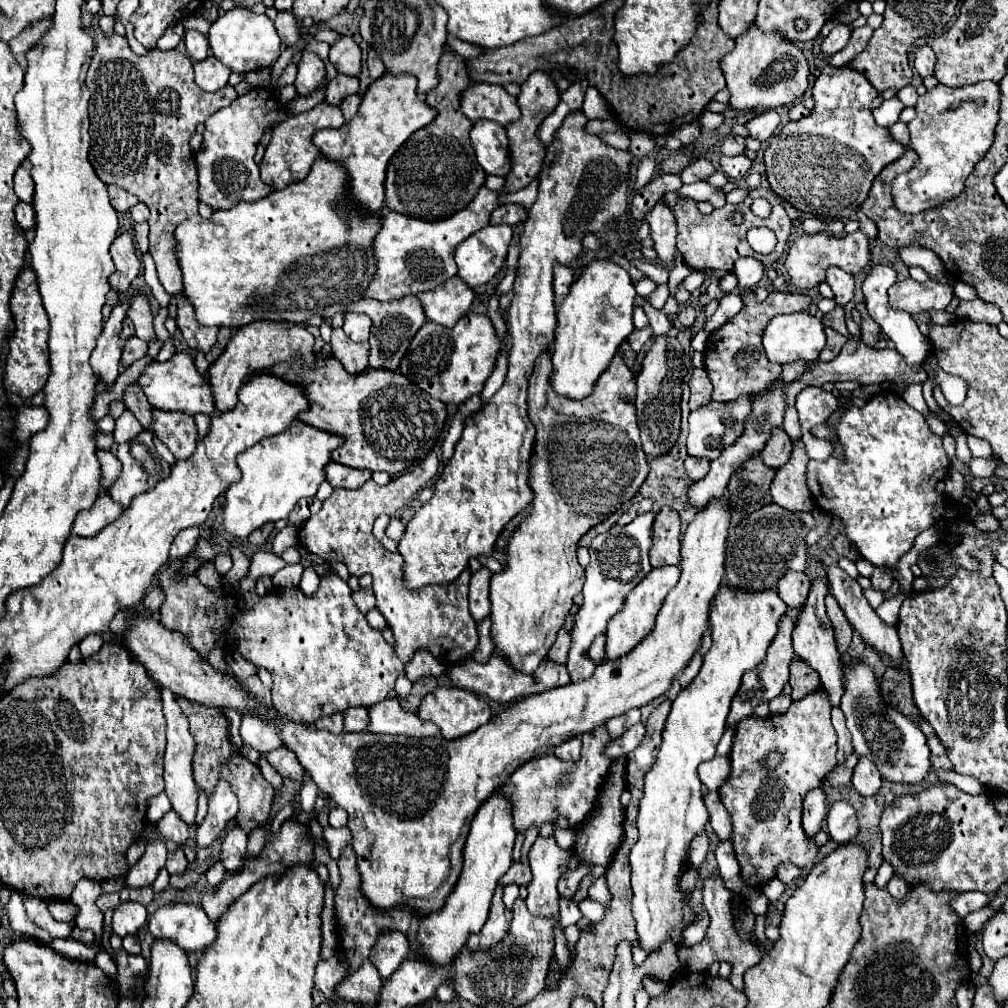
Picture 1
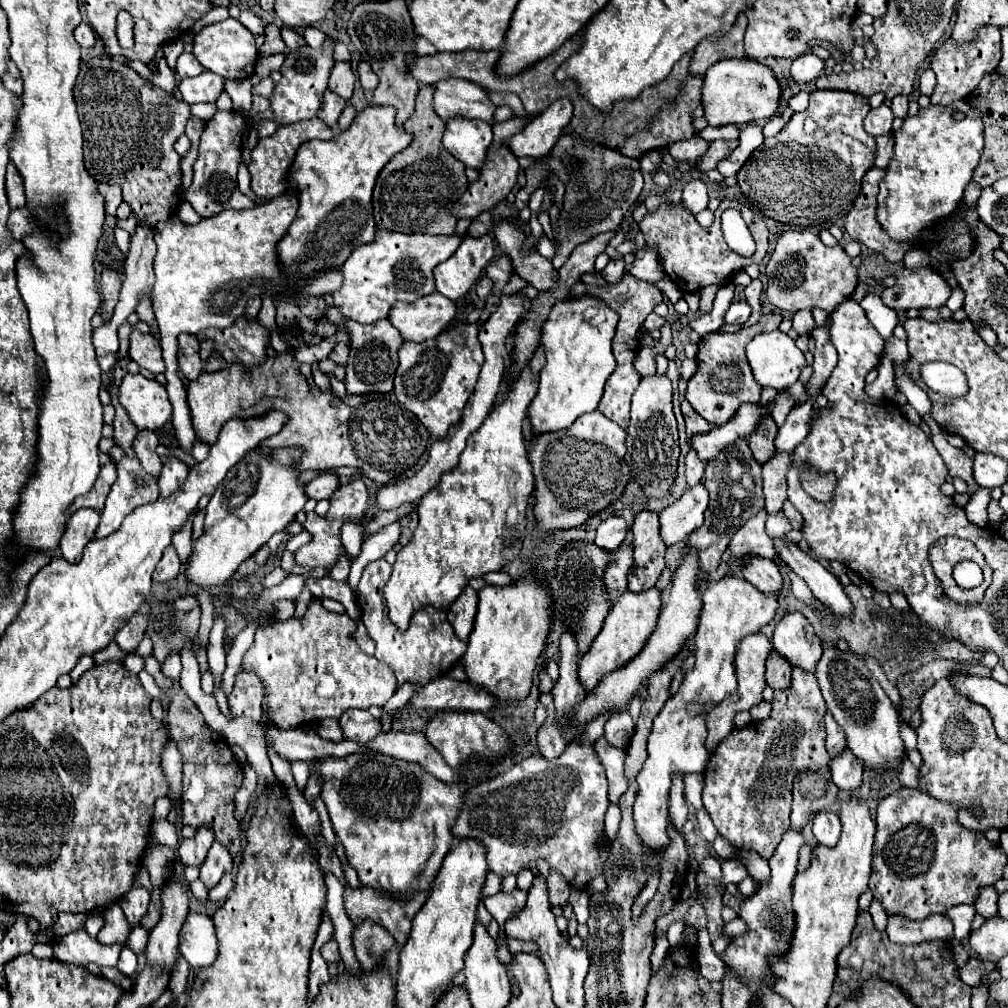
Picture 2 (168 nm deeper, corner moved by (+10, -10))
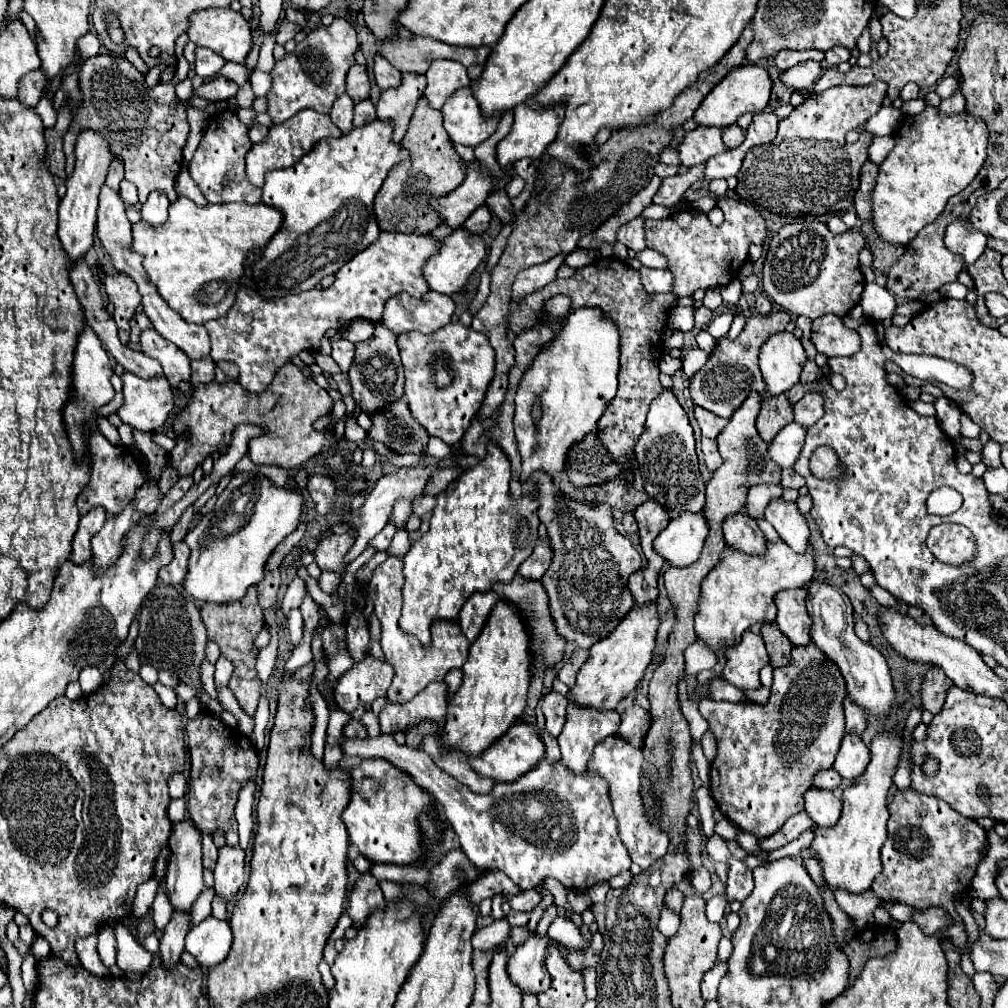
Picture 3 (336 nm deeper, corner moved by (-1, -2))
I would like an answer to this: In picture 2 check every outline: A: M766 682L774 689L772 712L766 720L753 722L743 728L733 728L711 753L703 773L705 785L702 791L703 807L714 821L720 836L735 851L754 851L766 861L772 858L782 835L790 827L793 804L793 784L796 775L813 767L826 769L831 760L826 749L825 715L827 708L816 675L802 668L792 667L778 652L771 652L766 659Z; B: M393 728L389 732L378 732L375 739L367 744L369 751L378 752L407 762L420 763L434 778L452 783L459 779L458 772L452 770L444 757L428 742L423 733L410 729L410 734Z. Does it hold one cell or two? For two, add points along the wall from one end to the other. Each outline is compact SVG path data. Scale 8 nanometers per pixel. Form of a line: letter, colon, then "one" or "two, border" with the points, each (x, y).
A: two, border (793, 667), (791, 669), (791, 682), (789, 686), (783, 690), (775, 690)
B: one

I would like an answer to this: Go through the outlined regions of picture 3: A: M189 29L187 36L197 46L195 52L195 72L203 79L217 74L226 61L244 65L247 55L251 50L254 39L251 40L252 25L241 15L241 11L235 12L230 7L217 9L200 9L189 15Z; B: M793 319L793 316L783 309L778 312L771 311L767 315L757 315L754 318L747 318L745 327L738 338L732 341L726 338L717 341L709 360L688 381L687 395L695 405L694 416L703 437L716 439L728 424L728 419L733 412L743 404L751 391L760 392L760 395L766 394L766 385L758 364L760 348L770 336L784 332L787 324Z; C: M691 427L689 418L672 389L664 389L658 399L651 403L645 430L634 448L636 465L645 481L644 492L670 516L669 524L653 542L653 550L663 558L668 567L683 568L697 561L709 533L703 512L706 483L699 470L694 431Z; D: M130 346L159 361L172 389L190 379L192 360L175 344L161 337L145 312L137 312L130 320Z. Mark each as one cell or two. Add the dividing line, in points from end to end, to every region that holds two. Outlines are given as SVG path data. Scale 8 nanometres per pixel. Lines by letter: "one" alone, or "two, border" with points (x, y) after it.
A: two, border (197, 47), (209, 47), (216, 51), (225, 61)
B: two, border (695, 406), (700, 406), (727, 419)
C: two, border (702, 511), (686, 511), (670, 519)
D: two, border (153, 328), (146, 329), (139, 336), (138, 348)

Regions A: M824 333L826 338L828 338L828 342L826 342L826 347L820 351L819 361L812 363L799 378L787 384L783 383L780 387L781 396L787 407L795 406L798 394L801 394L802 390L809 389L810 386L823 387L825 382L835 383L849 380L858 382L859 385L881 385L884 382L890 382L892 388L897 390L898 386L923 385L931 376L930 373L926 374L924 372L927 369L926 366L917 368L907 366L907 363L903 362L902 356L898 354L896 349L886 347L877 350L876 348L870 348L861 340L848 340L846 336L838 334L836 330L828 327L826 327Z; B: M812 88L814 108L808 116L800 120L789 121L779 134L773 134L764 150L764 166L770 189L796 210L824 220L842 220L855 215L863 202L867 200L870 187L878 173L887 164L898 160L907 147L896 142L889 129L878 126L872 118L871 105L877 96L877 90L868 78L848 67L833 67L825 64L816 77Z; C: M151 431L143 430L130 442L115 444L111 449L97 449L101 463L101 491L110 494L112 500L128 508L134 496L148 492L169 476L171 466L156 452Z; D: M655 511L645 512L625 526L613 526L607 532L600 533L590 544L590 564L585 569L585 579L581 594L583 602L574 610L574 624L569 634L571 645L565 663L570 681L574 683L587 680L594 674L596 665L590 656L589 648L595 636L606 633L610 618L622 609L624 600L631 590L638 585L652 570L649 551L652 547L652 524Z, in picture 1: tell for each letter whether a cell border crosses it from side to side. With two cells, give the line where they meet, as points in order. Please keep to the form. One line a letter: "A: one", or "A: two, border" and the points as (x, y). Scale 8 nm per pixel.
A: two, border (848, 340), (834, 357), (828, 361), (819, 361)
B: one
C: two, border (111, 449), (120, 462), (122, 469), (117, 478), (105, 491)
D: one

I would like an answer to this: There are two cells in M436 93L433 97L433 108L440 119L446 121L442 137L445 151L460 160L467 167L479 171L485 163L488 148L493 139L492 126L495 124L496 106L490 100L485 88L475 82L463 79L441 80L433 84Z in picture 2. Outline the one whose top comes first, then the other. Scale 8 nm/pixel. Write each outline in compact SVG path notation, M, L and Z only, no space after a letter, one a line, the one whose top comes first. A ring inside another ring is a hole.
M463 79L441 80L433 86L436 88L433 108L440 119L447 121L454 116L461 116L482 120L491 126L495 124L496 106L485 88Z
M454 116L446 121L442 137L445 151L467 167L479 171L492 143L492 126L482 120Z

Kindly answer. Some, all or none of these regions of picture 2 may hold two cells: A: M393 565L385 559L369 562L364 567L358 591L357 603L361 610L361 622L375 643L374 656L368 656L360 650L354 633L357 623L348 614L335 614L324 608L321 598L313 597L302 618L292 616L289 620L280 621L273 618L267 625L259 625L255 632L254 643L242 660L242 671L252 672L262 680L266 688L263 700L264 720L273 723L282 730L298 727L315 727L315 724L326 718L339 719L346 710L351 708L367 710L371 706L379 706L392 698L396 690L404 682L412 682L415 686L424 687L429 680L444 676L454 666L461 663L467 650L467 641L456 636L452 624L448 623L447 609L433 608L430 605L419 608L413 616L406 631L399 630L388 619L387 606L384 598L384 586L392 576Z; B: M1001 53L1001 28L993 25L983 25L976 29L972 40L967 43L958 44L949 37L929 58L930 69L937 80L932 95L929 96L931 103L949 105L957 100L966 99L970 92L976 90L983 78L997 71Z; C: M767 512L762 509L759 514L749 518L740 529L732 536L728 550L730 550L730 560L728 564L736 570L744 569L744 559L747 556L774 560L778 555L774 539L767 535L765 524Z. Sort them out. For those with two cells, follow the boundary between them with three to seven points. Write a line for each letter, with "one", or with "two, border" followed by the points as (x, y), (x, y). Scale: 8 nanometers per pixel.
A: two, border (374, 655), (393, 671), (398, 687)
B: one
C: one

